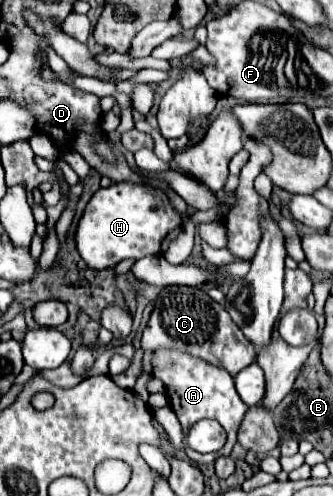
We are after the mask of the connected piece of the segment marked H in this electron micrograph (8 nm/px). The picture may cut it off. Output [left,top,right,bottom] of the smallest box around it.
[75,182,181,270]

